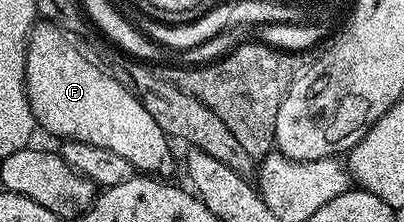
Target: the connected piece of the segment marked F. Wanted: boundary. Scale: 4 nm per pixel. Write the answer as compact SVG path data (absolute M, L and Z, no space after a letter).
M40 23L28 35L28 54L26 55L26 71L24 86L28 92L30 111L34 115L37 126L41 130L53 133L59 139L94 143L94 147L106 147L106 151L114 151L114 155L122 155L132 165L133 170L144 175L168 175L172 169L172 153L168 150L170 138L165 134L153 115L146 111L137 94L124 85L103 74L94 64L88 63L75 50L71 40L63 30L52 23Z

